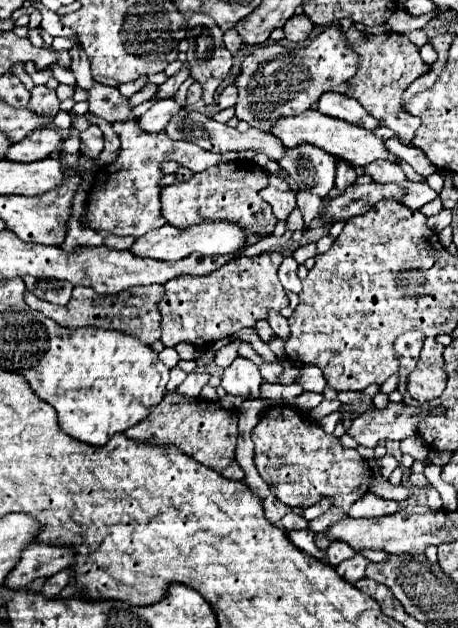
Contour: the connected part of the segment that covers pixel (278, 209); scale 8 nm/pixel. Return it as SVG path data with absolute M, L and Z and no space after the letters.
M277 175L269 177L269 187L261 191L261 197L271 205L273 215L279 221L287 221L287 217L295 209L295 191Z

